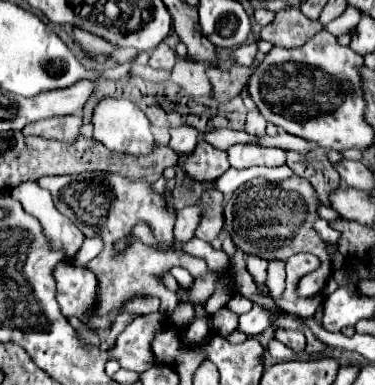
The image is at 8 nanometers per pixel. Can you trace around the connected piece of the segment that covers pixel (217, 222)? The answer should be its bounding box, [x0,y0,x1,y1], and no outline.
[195,188,224,242]

